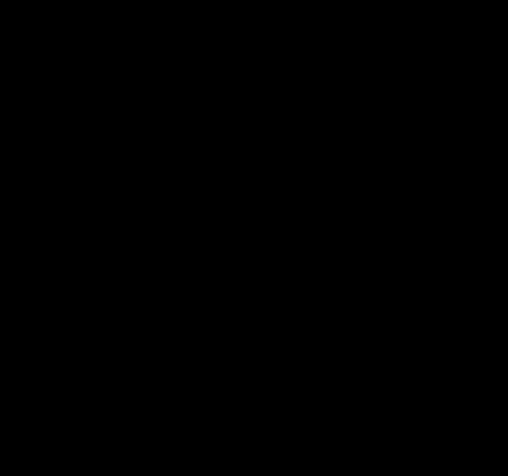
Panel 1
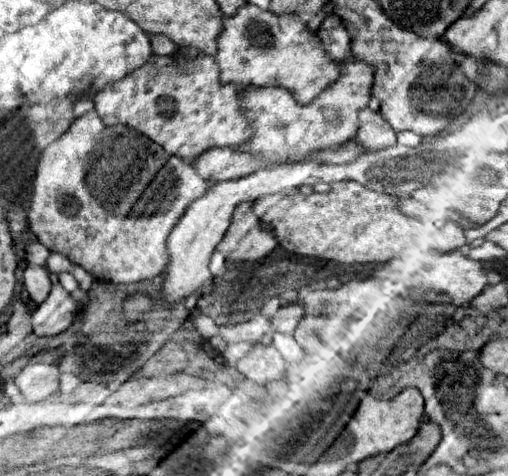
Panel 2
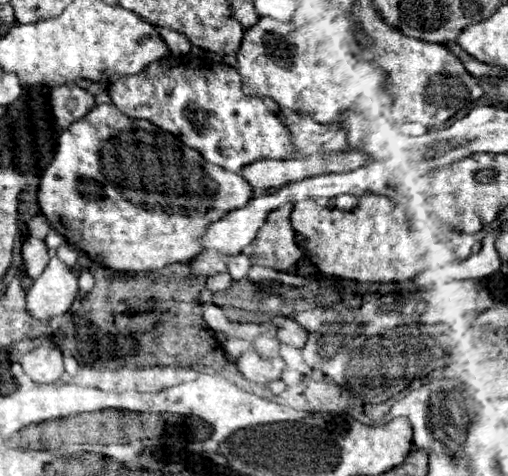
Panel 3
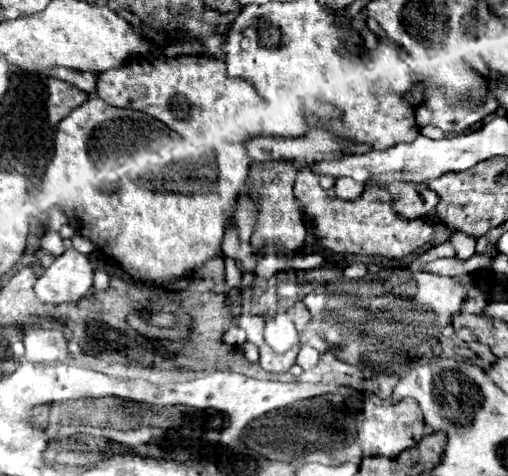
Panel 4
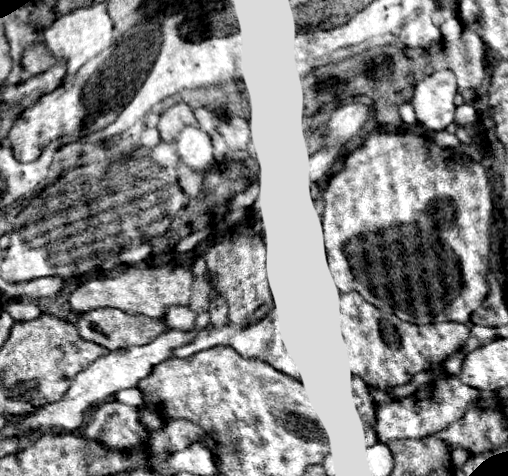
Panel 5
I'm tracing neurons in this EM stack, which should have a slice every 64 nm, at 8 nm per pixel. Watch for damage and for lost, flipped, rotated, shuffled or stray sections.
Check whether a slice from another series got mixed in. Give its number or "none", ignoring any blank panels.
none

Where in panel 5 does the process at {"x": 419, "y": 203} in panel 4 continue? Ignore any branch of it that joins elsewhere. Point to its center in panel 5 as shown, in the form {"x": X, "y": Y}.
{"x": 113, "y": 328}

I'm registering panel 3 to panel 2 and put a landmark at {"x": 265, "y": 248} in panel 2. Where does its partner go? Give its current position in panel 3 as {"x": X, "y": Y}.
{"x": 292, "y": 261}

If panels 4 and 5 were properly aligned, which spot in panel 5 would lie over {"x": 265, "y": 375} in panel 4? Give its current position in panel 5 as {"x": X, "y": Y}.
{"x": 179, "y": 97}

